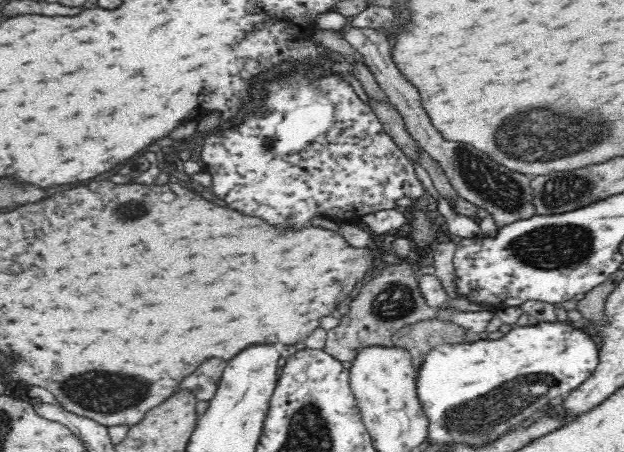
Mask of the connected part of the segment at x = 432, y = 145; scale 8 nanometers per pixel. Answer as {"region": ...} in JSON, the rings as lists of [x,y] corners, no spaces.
{"region":[[[348,26],[341,32],[341,35],[362,56],[364,64],[375,77],[378,86],[390,97],[390,102],[396,105],[396,109],[404,117],[407,132],[417,141],[422,151],[438,162],[458,196],[476,206],[476,209],[483,209],[479,211],[485,215],[491,215],[498,228],[510,225],[515,221],[530,219],[537,214],[533,204],[532,179],[528,179],[522,173],[510,171],[504,165],[488,159],[486,153],[482,153],[480,149],[474,149],[472,145],[458,143],[458,141],[450,143],[442,139],[442,135],[432,127],[426,111],[422,109],[418,89],[410,85],[402,77],[402,73],[394,67],[390,59],[390,43],[382,31],[374,27]]]}

